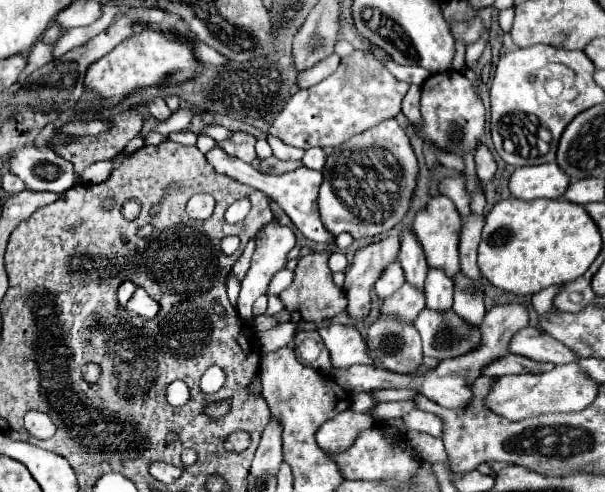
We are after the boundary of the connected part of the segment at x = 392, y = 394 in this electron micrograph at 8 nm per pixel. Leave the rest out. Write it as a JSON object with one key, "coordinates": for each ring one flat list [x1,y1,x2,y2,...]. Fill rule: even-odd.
{"coordinates":[[387,389,387,391,371,391,373,399,377,401,397,401,397,399,409,399,411,395,417,395,417,391,411,389]]}

